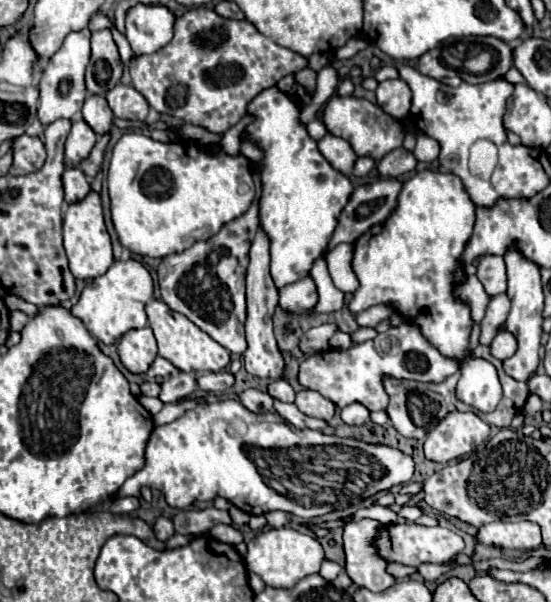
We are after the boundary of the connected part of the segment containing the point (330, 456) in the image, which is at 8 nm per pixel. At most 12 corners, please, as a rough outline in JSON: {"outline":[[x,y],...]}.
{"outline":[[238,400],[158,426],[142,486],[310,520],[412,480],[382,442]]}

